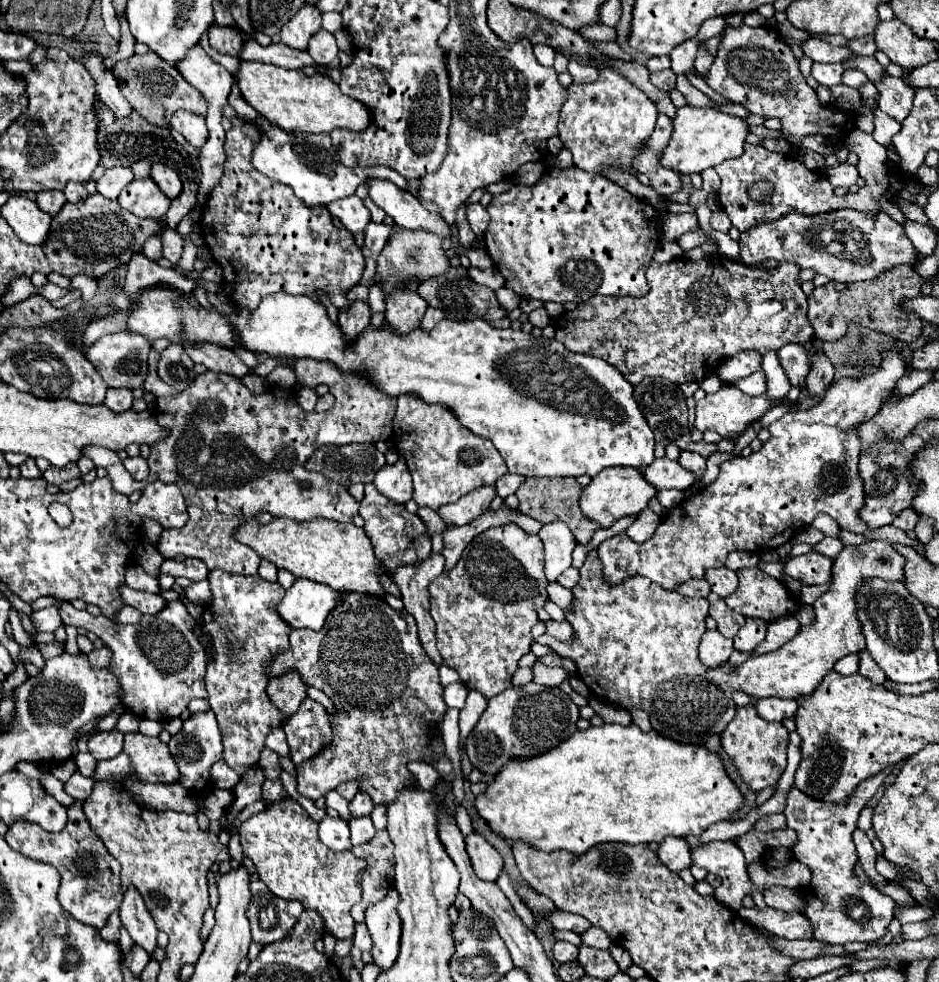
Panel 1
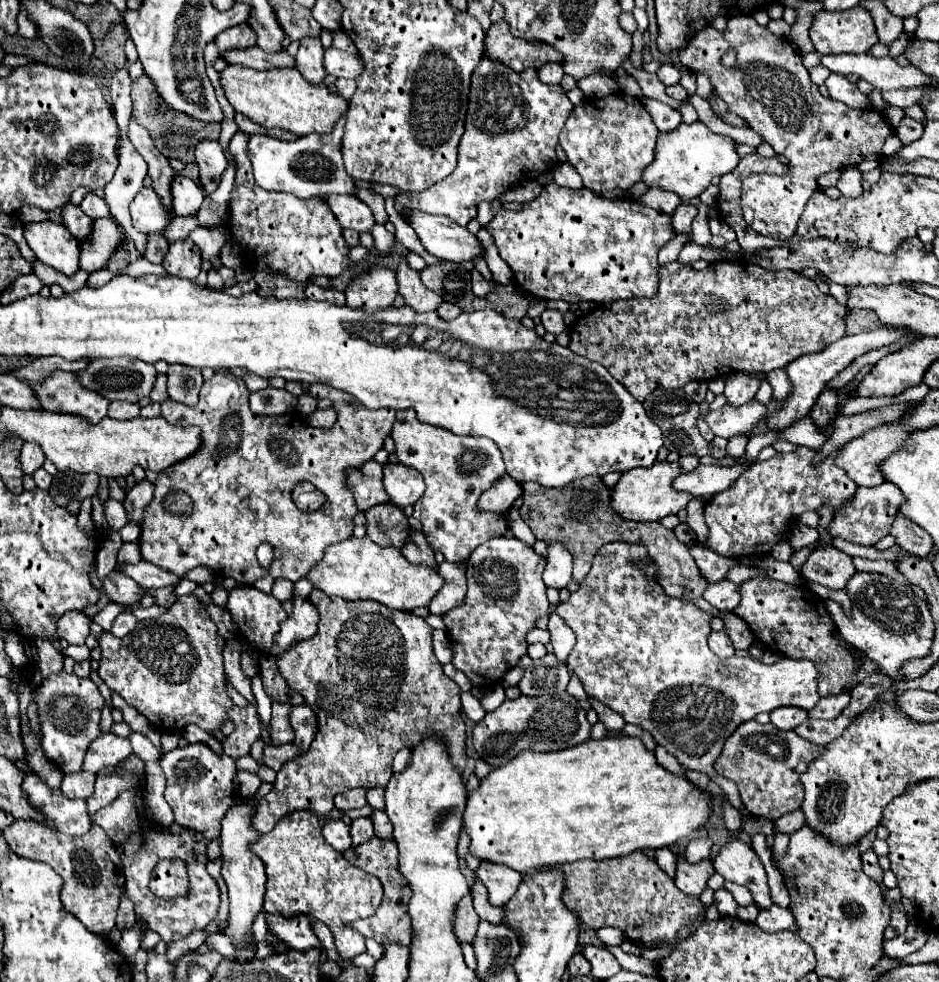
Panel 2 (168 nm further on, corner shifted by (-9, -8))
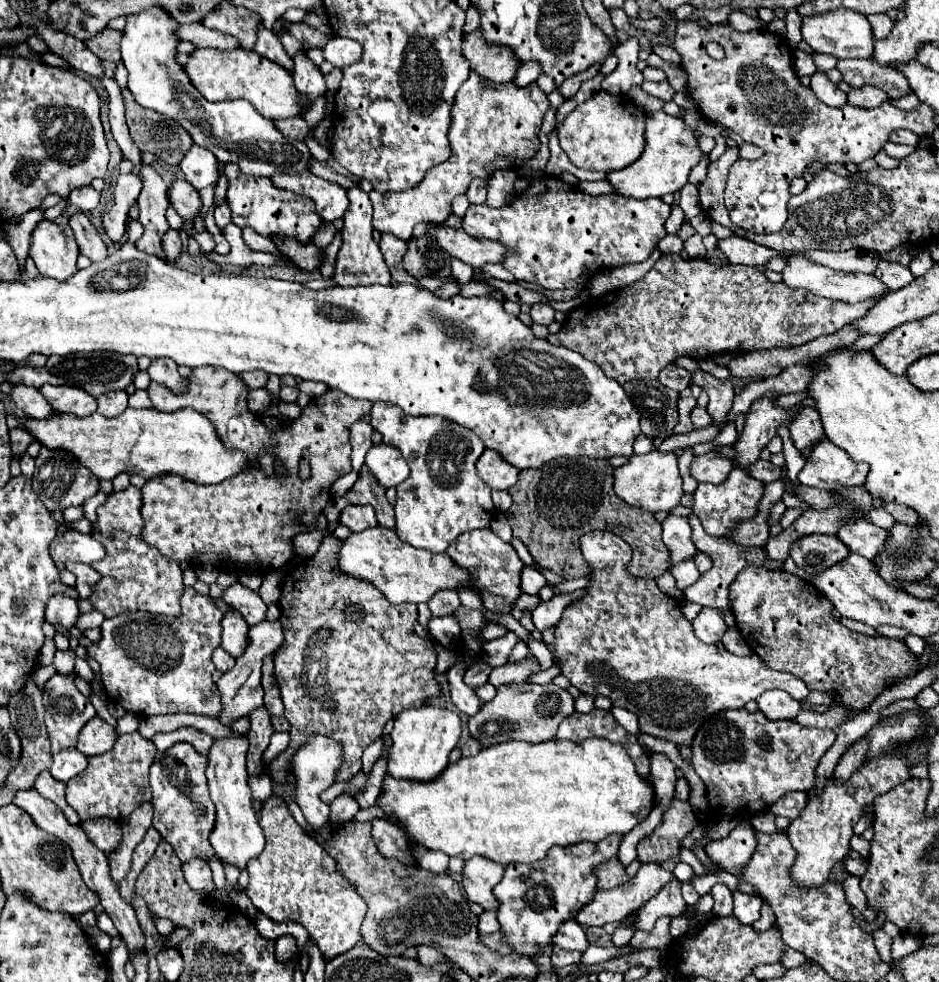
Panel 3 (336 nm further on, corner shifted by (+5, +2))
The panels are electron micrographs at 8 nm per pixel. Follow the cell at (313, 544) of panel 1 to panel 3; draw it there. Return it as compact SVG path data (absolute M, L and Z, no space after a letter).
M381 525L373 527L373 529L365 529L361 533L353 533L347 541L343 541L343 547L339 551L339 569L347 575L353 577L361 577L365 581L371 581L391 603L427 603L439 589L471 589L477 591L477 585L473 581L473 577L469 577L469 573L465 573L467 569L461 569L459 565L455 565L455 561L447 555L447 553L429 553L411 545L405 545L395 529L385 529Z

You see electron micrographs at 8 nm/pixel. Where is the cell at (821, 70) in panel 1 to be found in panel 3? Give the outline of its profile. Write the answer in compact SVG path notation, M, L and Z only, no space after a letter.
M817 71L817 73L813 75L809 87L811 87L813 93L815 93L825 105L829 105L829 107L839 107L839 105L845 105L845 103L847 103L847 95L845 95L837 85L833 85L833 83L825 77L825 73L819 73L819 71Z

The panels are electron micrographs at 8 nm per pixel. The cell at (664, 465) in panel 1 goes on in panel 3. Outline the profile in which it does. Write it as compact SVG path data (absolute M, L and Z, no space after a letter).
M711 451L693 459L691 475L701 483L723 483L733 467L735 465L731 459L721 457L717 451Z

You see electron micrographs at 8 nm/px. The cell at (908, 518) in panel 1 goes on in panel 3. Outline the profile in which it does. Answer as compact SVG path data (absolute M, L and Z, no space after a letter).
M885 503L885 505L883 505L883 509L885 509L885 511L889 511L889 513L895 517L895 521L899 521L899 523L917 525L917 521L919 521L917 511L913 511L911 507L897 505L897 503Z

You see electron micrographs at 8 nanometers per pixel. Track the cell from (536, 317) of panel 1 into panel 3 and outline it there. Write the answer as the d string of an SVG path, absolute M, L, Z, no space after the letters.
M545 303L533 305L529 315L531 315L533 323L539 323L539 325L551 325L555 321L555 309L551 305L545 305Z

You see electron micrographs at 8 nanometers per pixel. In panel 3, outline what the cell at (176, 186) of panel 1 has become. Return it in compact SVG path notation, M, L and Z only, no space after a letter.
M185 179L173 181L169 189L169 201L177 209L177 213L183 217L183 221L195 221L197 213L203 207L199 193L195 189L189 189L189 183Z

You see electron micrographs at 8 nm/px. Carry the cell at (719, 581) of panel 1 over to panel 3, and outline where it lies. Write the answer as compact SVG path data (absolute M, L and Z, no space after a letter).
M695 515L689 517L689 523L691 523L691 527L693 527L693 543L697 545L699 551L705 551L705 553L713 559L715 567L711 567L709 571L705 571L705 573L699 577L697 583L693 583L691 587L687 587L687 589L683 591L683 593L685 593L685 599L687 599L689 603L697 603L697 605L701 605L701 607L713 607L713 609L729 611L729 609L731 609L731 603L729 603L729 585L733 583L735 575L737 575L743 567L747 567L749 563L763 565L763 561L765 561L765 551L763 551L761 547L739 547L739 545L735 545L733 541L729 541L729 539L725 539L725 537L719 539L719 537L707 535Z

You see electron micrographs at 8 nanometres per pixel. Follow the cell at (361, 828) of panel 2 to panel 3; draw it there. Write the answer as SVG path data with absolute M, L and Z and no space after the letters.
M339 795L329 803L329 821L351 821L357 811L359 803L353 799L353 795Z

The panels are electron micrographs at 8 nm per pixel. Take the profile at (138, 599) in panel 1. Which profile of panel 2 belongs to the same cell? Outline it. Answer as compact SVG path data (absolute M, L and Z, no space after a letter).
M111 571L105 581L103 581L105 593L121 605L135 605L141 601L143 597L143 587L139 587L139 583L135 583L133 579L129 579L125 573L119 571Z

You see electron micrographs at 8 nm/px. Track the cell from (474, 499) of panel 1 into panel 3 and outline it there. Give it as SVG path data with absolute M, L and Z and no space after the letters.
M493 449L483 451L477 461L477 471L491 489L509 489L517 483L517 469Z

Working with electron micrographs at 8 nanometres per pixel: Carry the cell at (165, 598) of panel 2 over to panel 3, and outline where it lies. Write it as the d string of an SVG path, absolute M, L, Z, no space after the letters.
M127 487L125 491L111 493L109 499L97 507L97 521L91 523L91 535L105 547L105 559L91 563L91 567L101 573L101 579L93 585L93 593L87 601L95 611L101 611L107 619L121 613L161 613L161 615L181 615L181 595L183 595L183 571L177 561L167 559L159 549L147 545L141 537L143 517L141 517L141 491L137 487Z

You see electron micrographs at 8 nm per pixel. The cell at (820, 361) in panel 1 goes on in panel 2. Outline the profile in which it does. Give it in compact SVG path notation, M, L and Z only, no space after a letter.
M825 389L823 395L819 395L815 407L811 409L811 419L817 425L827 425L837 413L837 393L833 389Z

